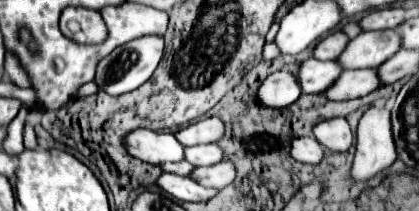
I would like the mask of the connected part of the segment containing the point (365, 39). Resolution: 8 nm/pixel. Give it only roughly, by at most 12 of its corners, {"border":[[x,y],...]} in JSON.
{"border":[[396,30],[360,32],[338,56],[344,70],[378,68],[400,50]]}

